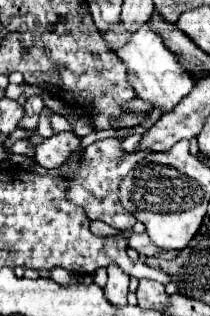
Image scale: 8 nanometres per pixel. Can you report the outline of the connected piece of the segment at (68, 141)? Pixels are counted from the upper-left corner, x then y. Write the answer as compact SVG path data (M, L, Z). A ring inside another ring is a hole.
M62 131L48 139L42 139L42 143L34 149L34 159L46 169L56 169L78 147L80 139L72 131Z

